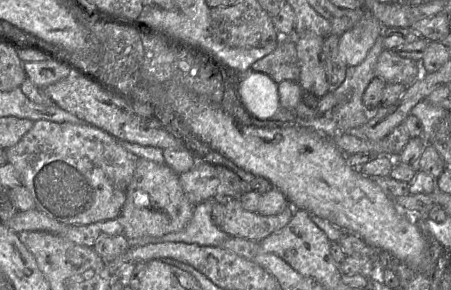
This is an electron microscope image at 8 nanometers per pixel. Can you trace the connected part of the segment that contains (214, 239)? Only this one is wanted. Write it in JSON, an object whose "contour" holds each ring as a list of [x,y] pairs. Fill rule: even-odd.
{"contour":[[[211,199],[195,205],[193,216],[184,229],[161,237],[145,237],[129,241],[130,247],[160,242],[182,242],[200,246],[222,245],[230,236],[214,225],[212,205]]]}

